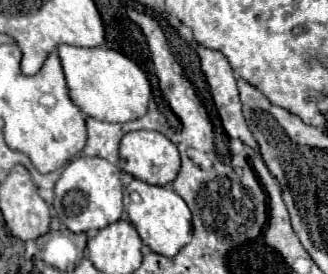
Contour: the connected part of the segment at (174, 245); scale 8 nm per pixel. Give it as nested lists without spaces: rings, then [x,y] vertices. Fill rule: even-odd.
[[[132,180],[128,186],[124,186],[124,210],[138,230],[142,242],[162,256],[176,256],[178,250],[190,242],[192,214],[186,202],[170,188],[150,186],[146,182]]]

